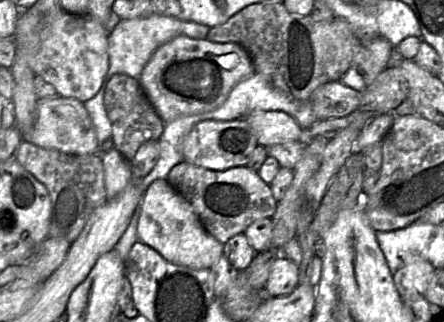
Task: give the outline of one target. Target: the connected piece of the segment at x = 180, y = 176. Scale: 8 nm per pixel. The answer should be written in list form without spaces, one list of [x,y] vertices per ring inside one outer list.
[[[182,161],[172,167],[166,180],[191,204],[207,233],[221,244],[225,244],[237,234],[244,233],[254,221],[272,218],[277,209],[278,202],[272,194],[270,184],[265,183],[257,172],[247,166],[214,171]]]

